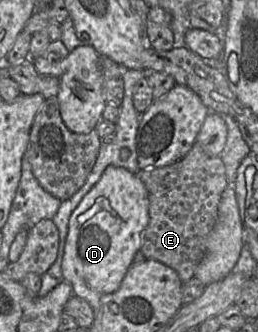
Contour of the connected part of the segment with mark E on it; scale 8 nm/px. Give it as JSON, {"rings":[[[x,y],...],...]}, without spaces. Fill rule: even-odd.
{"rings":[[[198,142],[177,162],[160,168],[140,170],[136,176],[144,183],[149,200],[149,223],[142,236],[140,252],[174,269],[182,282],[195,276],[195,270],[205,255],[208,237],[216,223],[221,195],[229,182],[220,156],[207,154]]]}

